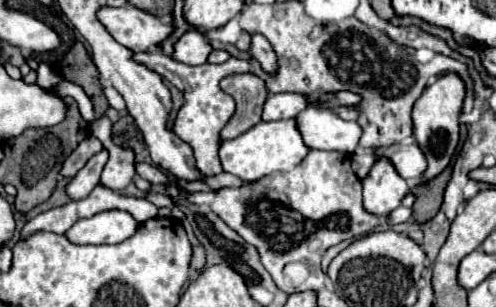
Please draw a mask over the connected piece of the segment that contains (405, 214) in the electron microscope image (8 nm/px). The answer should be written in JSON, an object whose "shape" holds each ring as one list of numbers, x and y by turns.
{"shape":[[399,206,387,218,387,222,390,225,400,223,402,221,408,221,412,218,412,209,404,206]]}

